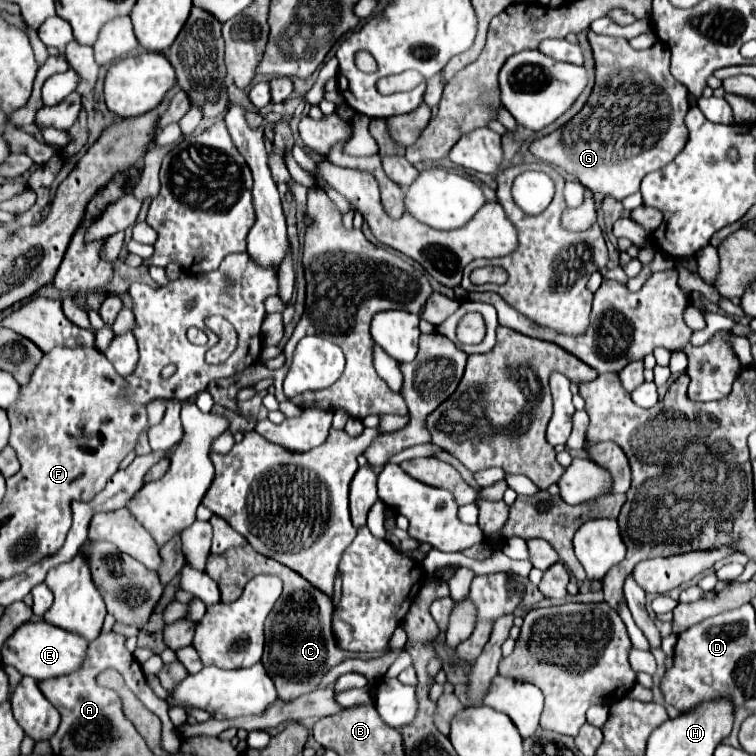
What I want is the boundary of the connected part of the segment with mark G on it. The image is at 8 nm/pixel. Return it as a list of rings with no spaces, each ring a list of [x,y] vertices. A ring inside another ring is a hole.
[[[588,33],[594,59],[596,59],[596,85],[584,105],[584,109],[562,129],[534,141],[530,145],[532,155],[572,173],[586,189],[598,195],[610,195],[618,201],[640,191],[640,181],[646,173],[658,171],[668,165],[686,145],[688,129],[684,117],[690,109],[688,91],[670,75],[670,49],[666,45],[654,45],[646,51],[636,51],[624,37]]]

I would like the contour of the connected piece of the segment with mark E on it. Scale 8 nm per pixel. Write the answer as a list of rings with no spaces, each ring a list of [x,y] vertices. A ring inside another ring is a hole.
[[[46,621],[40,623],[24,623],[16,629],[16,633],[4,643],[2,647],[2,663],[14,665],[20,675],[30,675],[38,681],[62,677],[78,671],[84,663],[88,649],[88,641],[82,635],[76,635],[72,631],[48,625]]]

